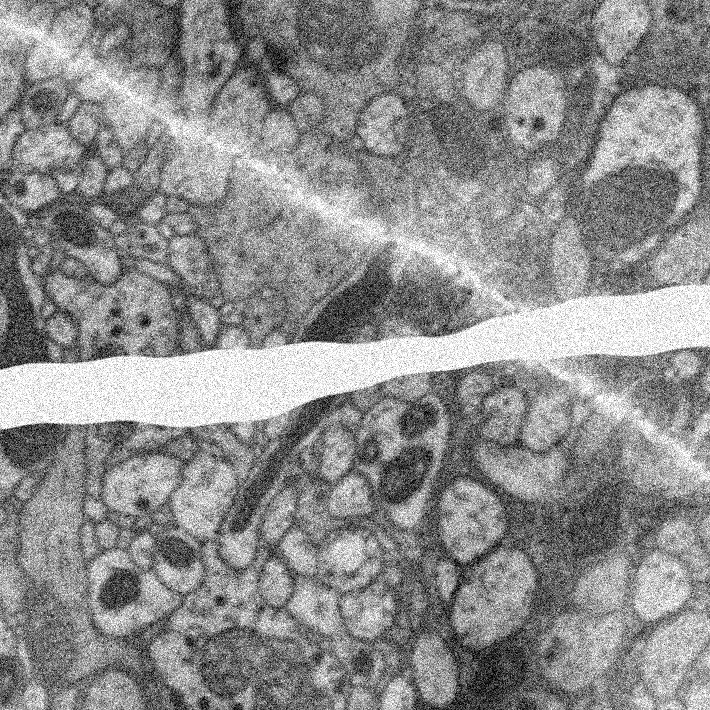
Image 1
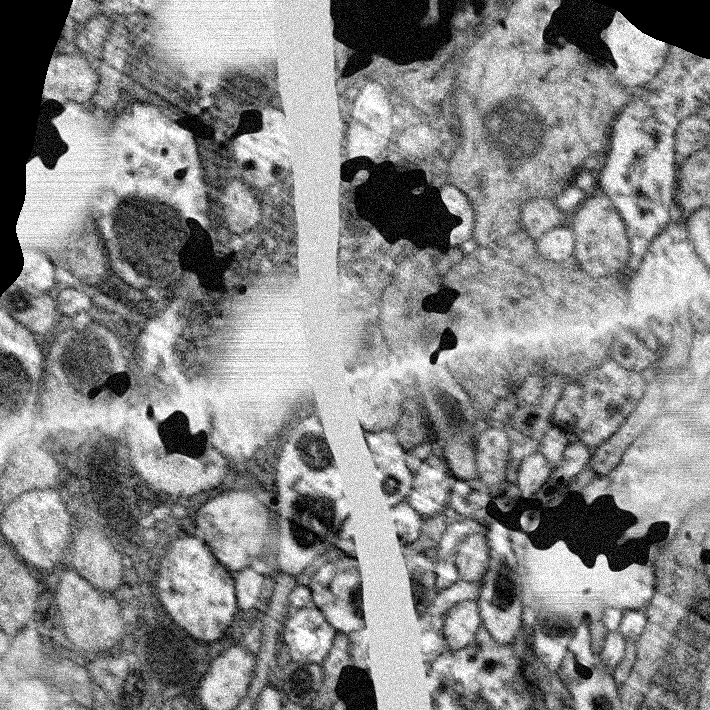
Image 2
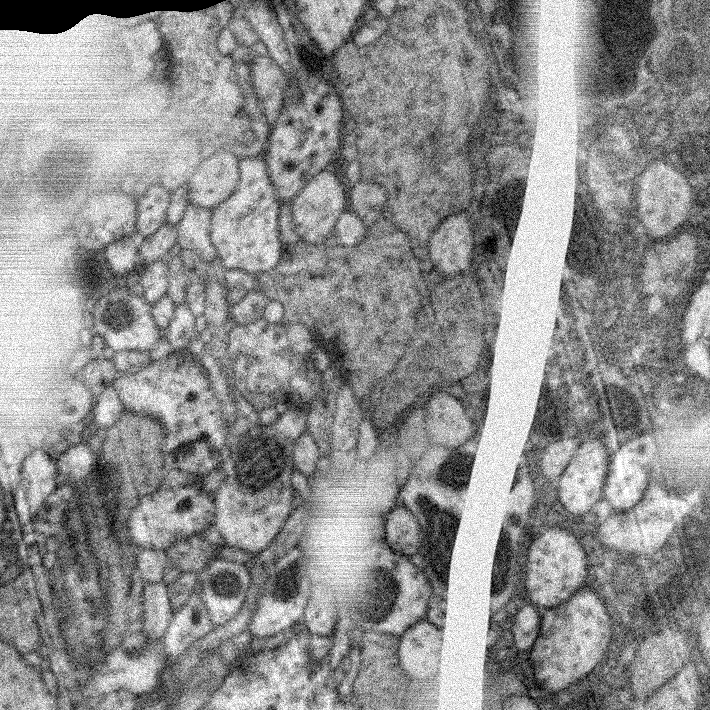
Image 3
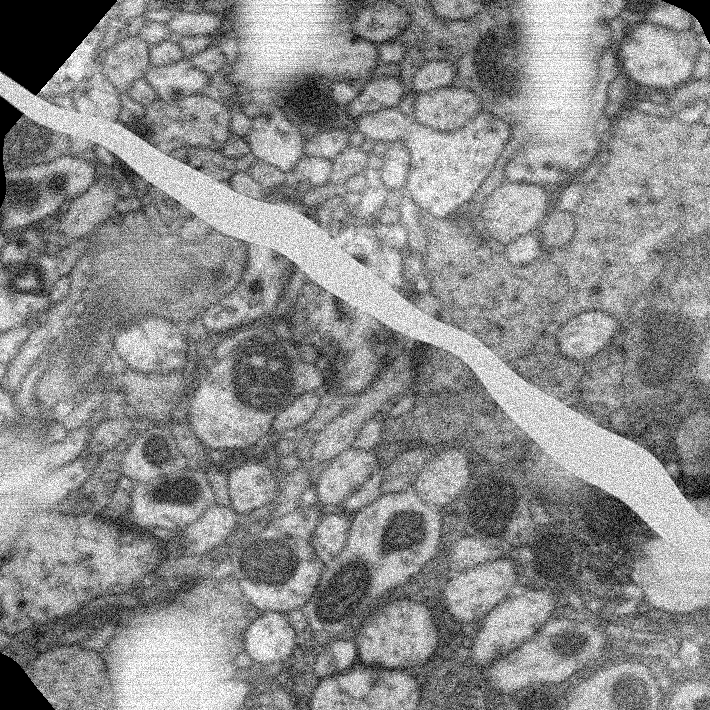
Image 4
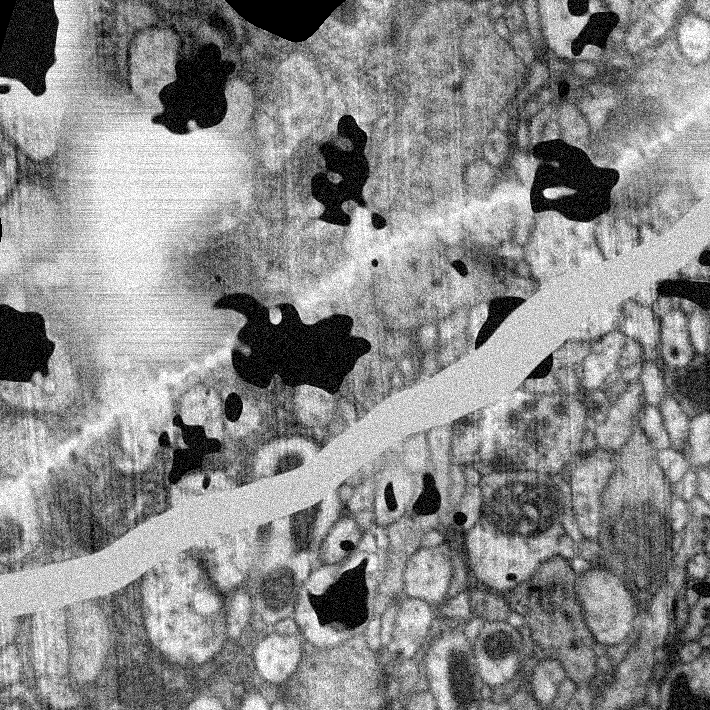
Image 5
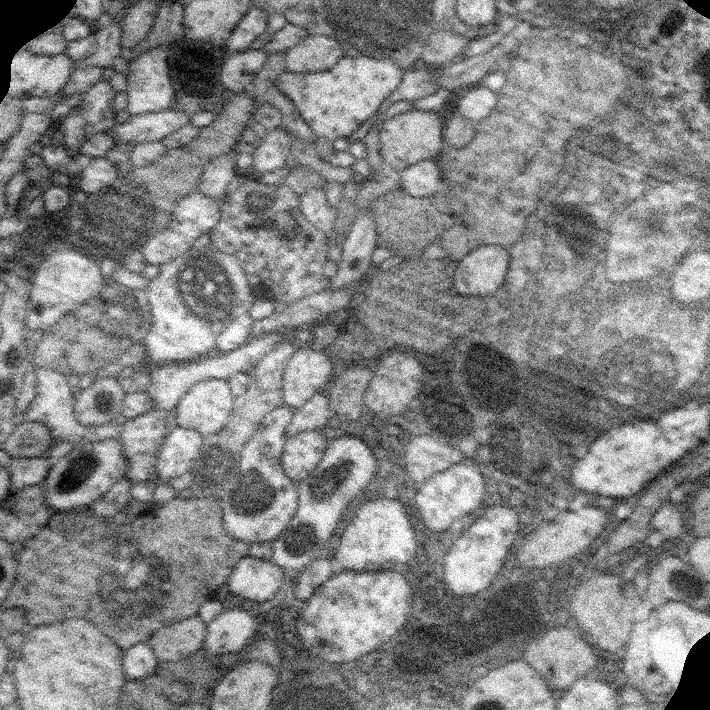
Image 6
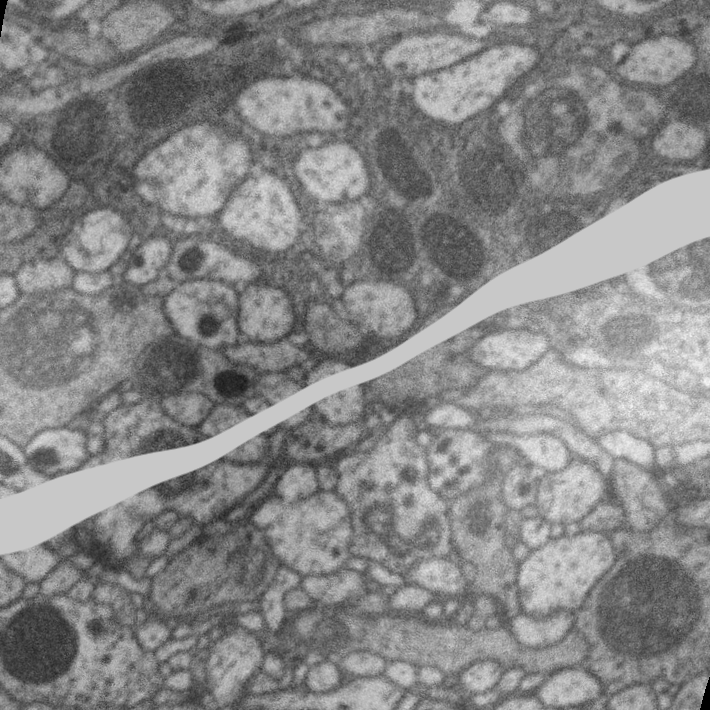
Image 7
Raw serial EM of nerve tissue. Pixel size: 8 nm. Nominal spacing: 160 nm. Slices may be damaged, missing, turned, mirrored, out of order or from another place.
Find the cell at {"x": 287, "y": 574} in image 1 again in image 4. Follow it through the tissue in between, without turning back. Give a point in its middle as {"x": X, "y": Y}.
{"x": 209, "y": 531}

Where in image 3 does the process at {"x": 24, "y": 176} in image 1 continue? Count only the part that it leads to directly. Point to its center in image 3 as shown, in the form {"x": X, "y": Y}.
{"x": 121, "y": 257}

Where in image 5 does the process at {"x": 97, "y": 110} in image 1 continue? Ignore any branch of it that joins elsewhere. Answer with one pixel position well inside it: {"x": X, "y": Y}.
{"x": 675, "y": 349}

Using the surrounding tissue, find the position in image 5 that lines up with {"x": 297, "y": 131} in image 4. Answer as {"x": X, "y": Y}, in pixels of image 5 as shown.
{"x": 690, "y": 416}

